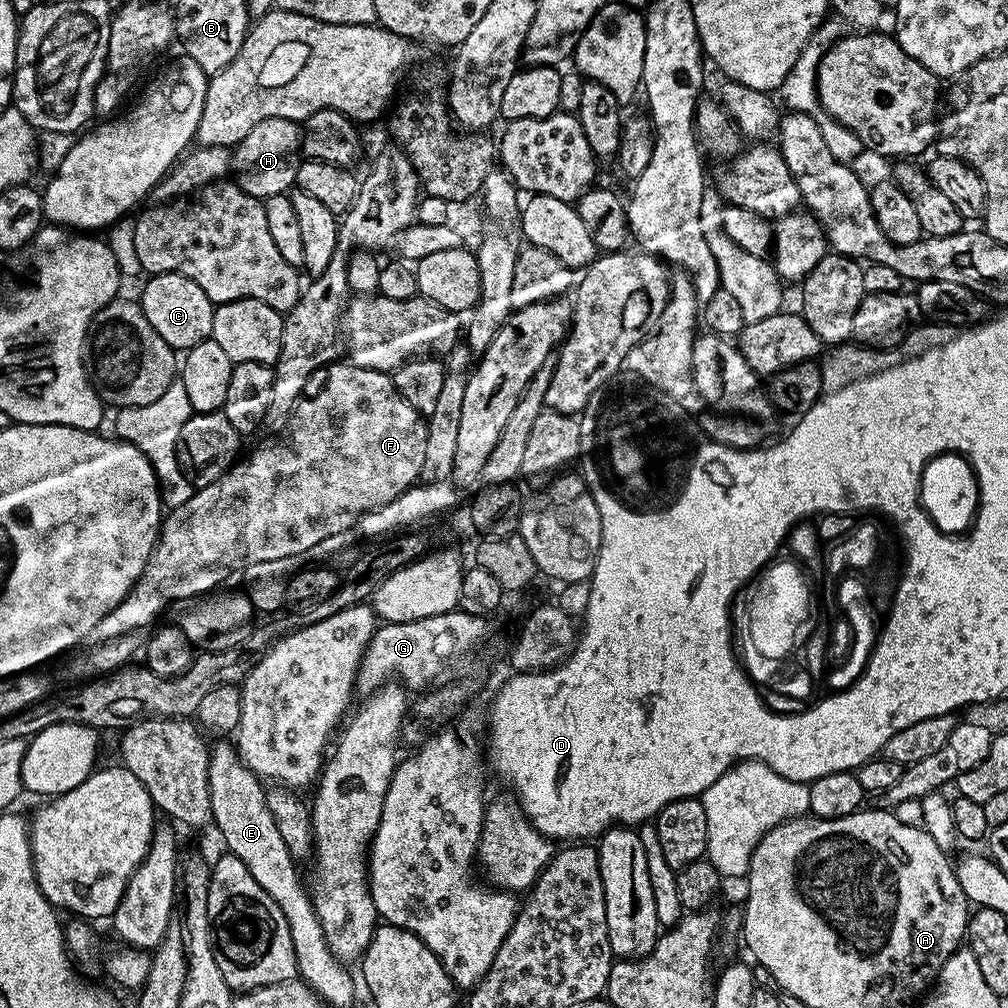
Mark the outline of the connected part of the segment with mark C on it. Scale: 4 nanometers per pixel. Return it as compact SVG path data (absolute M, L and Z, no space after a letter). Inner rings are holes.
M177 272L170 274L149 275L144 284L144 293L138 296L140 308L146 314L146 322L162 334L162 338L173 350L187 350L198 346L198 342L209 339L214 322L213 302L206 298L198 282L190 282Z

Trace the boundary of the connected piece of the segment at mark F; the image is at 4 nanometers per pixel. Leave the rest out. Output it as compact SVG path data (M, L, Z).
M337 362L331 365L327 369L326 375L328 375L328 381L317 390L316 396L305 395L300 403L293 408L292 415L283 425L282 431L284 433L277 440L268 440L265 444L258 445L245 460L244 457L237 459L236 463L222 474L222 478L218 478L210 486L195 489L188 502L171 509L163 517L160 526L160 539L157 540L154 550L142 570L140 581L133 586L130 594L126 594L126 598L122 598L122 602L118 602L118 606L114 606L114 610L110 610L110 614L106 614L106 618L102 618L102 622L98 622L98 626L94 626L94 630L90 630L86 643L71 657L71 659L73 658L72 672L78 676L76 678L95 678L101 674L113 672L116 668L125 667L131 661L128 659L136 651L137 655L147 645L148 637L157 627L158 621L156 619L163 612L165 614L166 609L173 601L211 593L223 585L220 583L227 576L234 575L236 571L237 575L241 570L254 566L254 562L278 562L282 558L304 556L314 546L318 546L318 542L326 542L326 538L334 538L334 534L342 534L355 529L362 514L366 514L378 506L386 506L386 502L394 502L394 498L398 498L398 494L413 487L421 479L422 461L426 458L428 421L421 416L418 410L414 410L414 406L410 406L410 402L406 402L406 398L402 398L402 394L398 394L391 375L373 368L363 368L351 362Z

